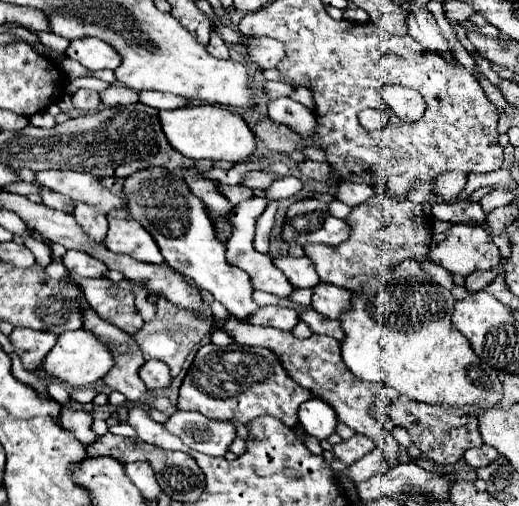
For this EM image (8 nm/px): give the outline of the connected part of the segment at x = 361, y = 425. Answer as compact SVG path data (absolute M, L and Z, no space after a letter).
M238 319L226 321L224 330L232 335L235 344L240 345L240 347L268 347L270 351L274 351L280 357L288 375L296 383L300 383L304 389L310 389L312 395L328 401L334 407L338 419L342 423L346 423L348 427L352 427L356 433L368 435L376 443L376 447L383 445L382 451L384 457L386 457L386 463L390 467L398 465L400 445L394 441L391 432L386 431L384 433L384 429L380 427L380 423L376 421L376 417L372 413L374 401L380 395L380 387L378 387L378 383L366 383L358 377L354 377L354 373L350 373L350 369L346 369L342 355L340 355L342 343L338 339L332 339L332 337L326 337L326 335L312 335L308 339L296 339L292 333L280 331L280 329L274 329L274 327L246 325L246 323L240 323Z

